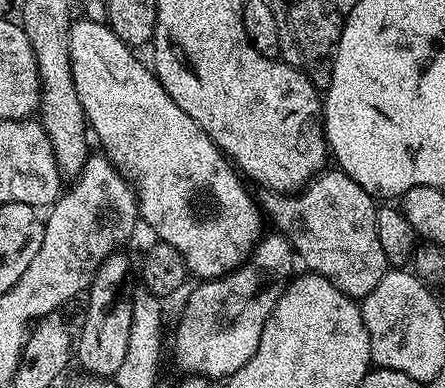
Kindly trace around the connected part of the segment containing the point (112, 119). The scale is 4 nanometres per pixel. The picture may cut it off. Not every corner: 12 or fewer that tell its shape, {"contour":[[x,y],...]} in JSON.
{"contour":[[107,24],[70,27],[76,96],[138,213],[195,279],[264,214]]}

